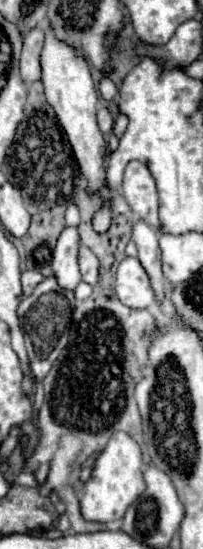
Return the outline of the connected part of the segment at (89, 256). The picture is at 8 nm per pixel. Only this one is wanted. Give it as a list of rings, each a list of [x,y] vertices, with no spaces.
[[[80,246],[80,250],[78,250],[78,264],[80,264],[82,280],[88,282],[90,286],[94,286],[94,282],[98,280],[98,258],[92,254],[90,248]]]

